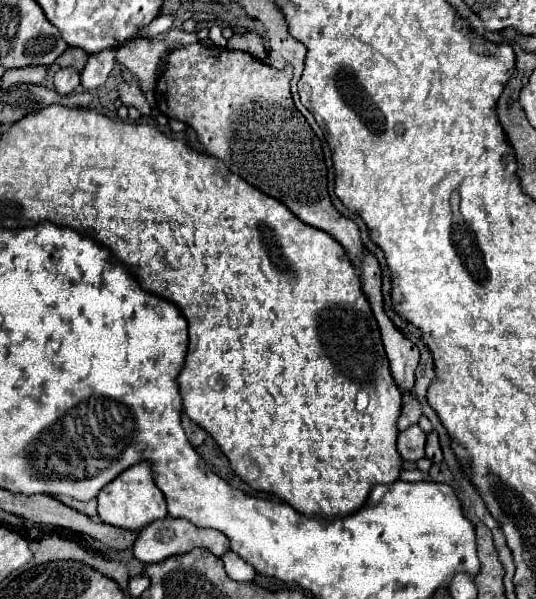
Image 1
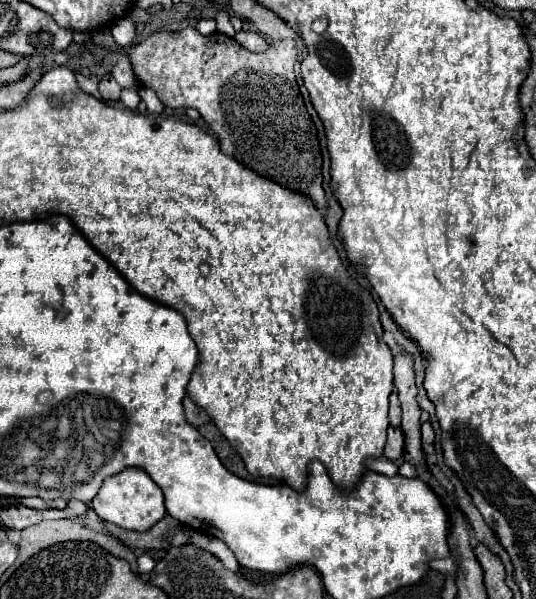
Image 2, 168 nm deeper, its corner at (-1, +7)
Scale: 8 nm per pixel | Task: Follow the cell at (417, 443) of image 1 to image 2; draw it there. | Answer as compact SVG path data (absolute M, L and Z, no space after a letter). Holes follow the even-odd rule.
M390 427L390 429L388 429L388 443L386 443L384 455L386 455L390 461L398 461L398 459L402 459L402 455L404 455L404 447L406 447L404 431L402 431L400 427Z

